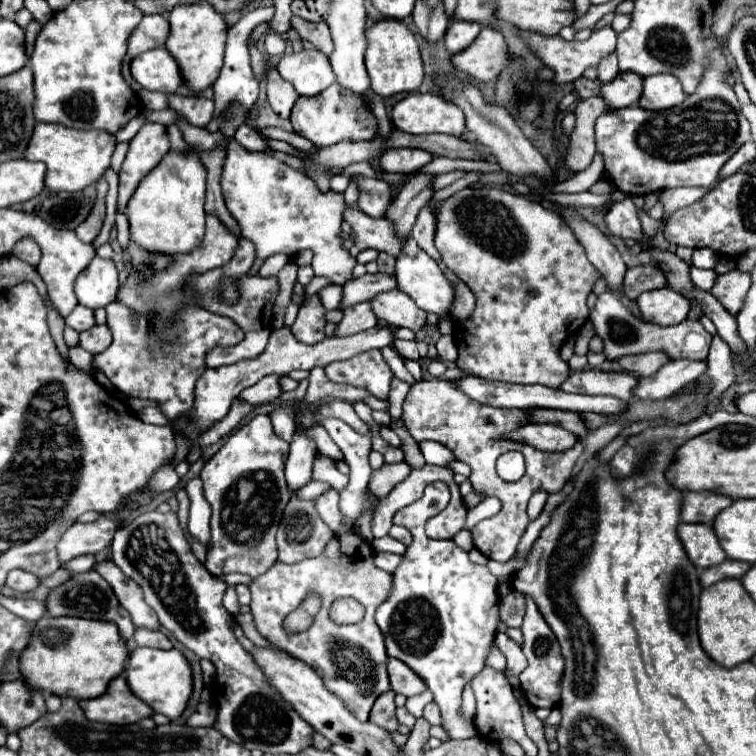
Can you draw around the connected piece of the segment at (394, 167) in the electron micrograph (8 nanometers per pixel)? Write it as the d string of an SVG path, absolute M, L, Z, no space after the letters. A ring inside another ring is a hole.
M389 148L381 156L381 166L387 172L413 174L431 162L431 154L415 148Z

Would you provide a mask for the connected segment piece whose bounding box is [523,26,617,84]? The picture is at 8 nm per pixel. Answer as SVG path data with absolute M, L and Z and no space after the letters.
M611 26L599 30L599 32L593 32L589 40L585 42L579 42L579 40L573 40L573 42L565 42L561 40L559 36L555 36L555 40L547 40L543 36L535 36L531 32L523 32L523 38L527 40L527 44L531 46L531 50L549 66L553 68L555 72L555 82L563 84L563 82L573 82L577 78L583 76L583 72L589 68L589 66L599 66L599 62L603 58L607 58L609 54L615 52L615 40L617 40L617 34L611 30Z

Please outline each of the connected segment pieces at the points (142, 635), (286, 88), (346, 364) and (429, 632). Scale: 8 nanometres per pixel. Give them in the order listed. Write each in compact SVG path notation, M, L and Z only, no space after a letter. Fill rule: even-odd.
M139 628L139 630L135 630L135 642L137 642L137 646L147 646L147 644L161 644L163 648L161 650L171 650L173 646L171 646L171 642L169 642L169 638L161 632L161 630L157 630L157 632L151 632L151 630L145 630L145 628Z
M269 70L269 74L267 74L267 98L269 98L273 112L279 118L289 118L291 108L297 100L297 92L291 88L291 84L287 84L279 76L277 70Z
M367 350L349 360L331 362L325 366L325 374L331 382L367 388L377 398L389 396L389 382L393 378L381 350Z
M431 482L425 496L413 506L401 508L393 516L393 524L405 526L413 534L413 544L403 556L403 564L395 570L395 592L381 604L375 614L377 626L385 636L387 654L399 658L411 670L427 680L435 702L441 708L443 728L453 740L475 736L471 722L459 716L461 692L465 684L485 666L495 644L499 592L497 578L487 566L473 564L469 554L453 540L431 540L425 534L425 523L443 511L449 502L445 482Z

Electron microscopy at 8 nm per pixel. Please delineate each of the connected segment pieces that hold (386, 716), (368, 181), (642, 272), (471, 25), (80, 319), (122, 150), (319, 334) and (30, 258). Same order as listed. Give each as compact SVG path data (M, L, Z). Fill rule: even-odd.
M385 692L383 696L379 696L379 700L375 700L369 720L381 728L387 728L389 732L395 732L399 722L395 718L395 692Z
M355 174L351 178L359 180L361 196L359 196L359 210L363 210L371 218L385 218L387 208L391 204L391 188L387 182L379 178L367 178L361 174Z
M635 266L635 268L627 270L623 286L619 290L615 290L615 292L635 300L641 292L655 290L655 288L661 288L665 284L667 284L665 276L657 266Z
M453 22L449 24L445 32L445 48L451 54L457 54L465 50L481 32L481 26L477 22Z
M77 306L67 318L65 318L65 324L71 326L73 330L77 332L83 332L83 330L89 330L95 326L95 318L93 318L93 310L89 308L83 308L83 306Z
M117 143L111 158L111 167L119 173L123 161L126 157L129 145L127 143Z
M317 294L313 296L305 296L301 306L299 306L299 314L295 324L291 326L293 336L303 342L303 344L317 344L319 340L325 338L325 308L321 304L321 298Z
M23 238L21 242L15 244L13 256L19 258L19 260L23 260L23 262L27 262L27 264L37 266L39 258L41 258L41 250L39 250L39 246L31 238Z

